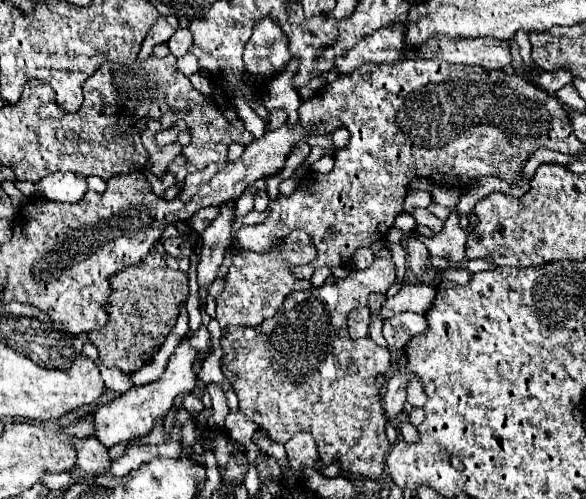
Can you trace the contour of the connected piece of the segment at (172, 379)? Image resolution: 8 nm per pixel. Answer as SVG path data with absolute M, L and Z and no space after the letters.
M200 326L198 330L190 330L188 336L182 338L182 342L174 350L174 354L168 358L166 370L164 370L160 380L156 380L152 384L146 384L146 386L132 386L126 394L120 394L118 398L114 398L112 402L100 406L94 412L96 438L110 448L110 446L114 446L118 442L126 442L126 440L132 440L132 438L148 434L150 428L154 426L154 422L158 418L164 418L170 412L170 408L174 404L174 398L178 394L192 392L192 388L196 384L194 382L194 364L202 362L206 354L212 354L208 328Z

